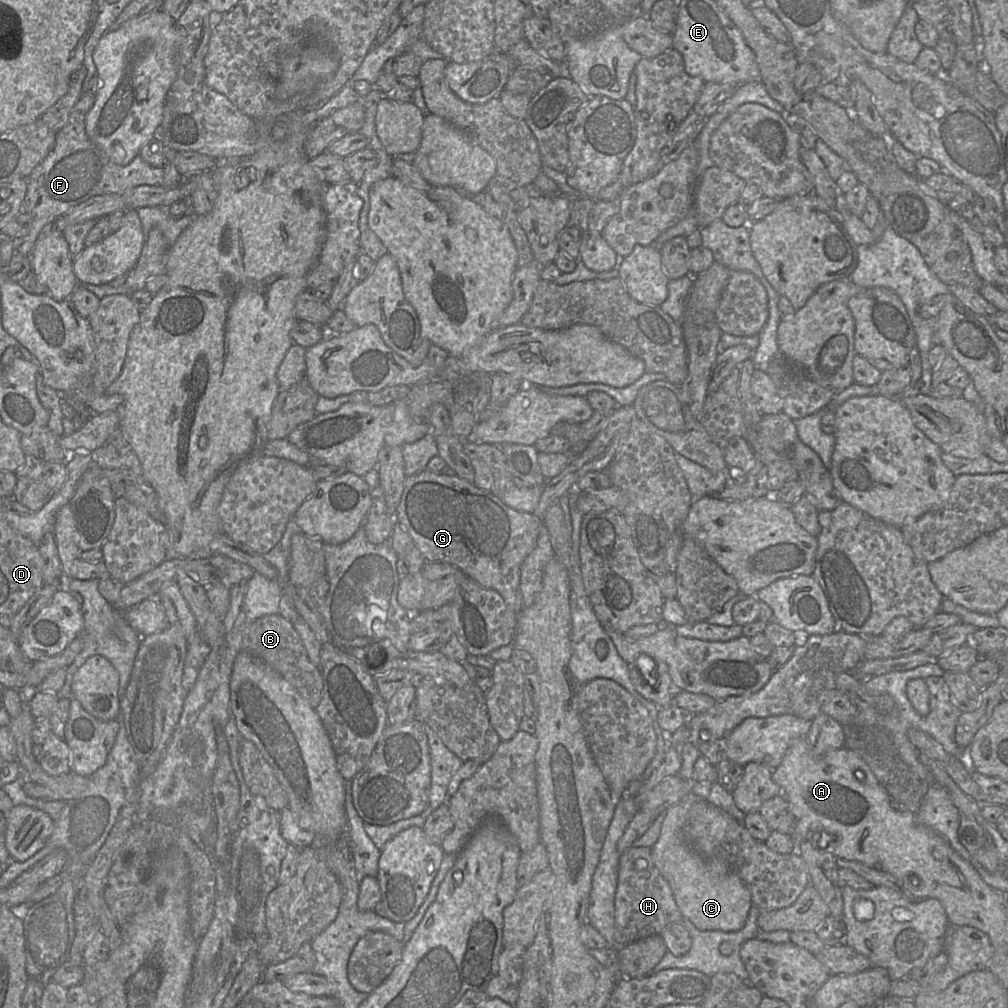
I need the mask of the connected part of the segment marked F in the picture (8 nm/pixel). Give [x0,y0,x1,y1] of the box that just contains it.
[12,93,164,256]

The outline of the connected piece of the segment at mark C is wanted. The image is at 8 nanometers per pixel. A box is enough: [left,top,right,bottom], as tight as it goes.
[651,799,752,932]

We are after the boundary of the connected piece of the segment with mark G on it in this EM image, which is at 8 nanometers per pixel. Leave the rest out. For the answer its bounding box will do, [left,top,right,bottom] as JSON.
[396,469,543,613]

